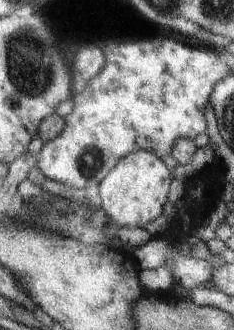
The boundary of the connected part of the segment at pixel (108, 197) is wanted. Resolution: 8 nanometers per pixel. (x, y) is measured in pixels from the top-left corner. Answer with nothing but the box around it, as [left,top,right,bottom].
[99,151,173,229]

